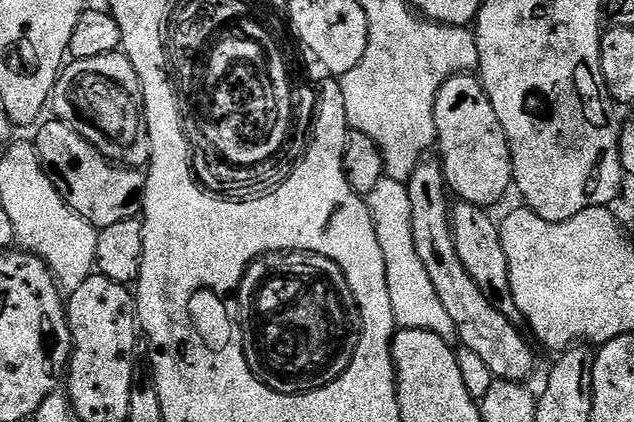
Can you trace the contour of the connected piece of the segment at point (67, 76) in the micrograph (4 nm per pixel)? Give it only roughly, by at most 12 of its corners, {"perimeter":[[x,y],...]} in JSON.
{"perimeter":[[122,51],[71,60],[53,93],[106,160],[151,159],[141,78]]}

